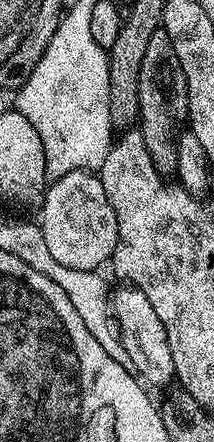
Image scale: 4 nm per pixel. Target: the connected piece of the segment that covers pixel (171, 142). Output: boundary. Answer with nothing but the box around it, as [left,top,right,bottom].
[138,29,188,173]

